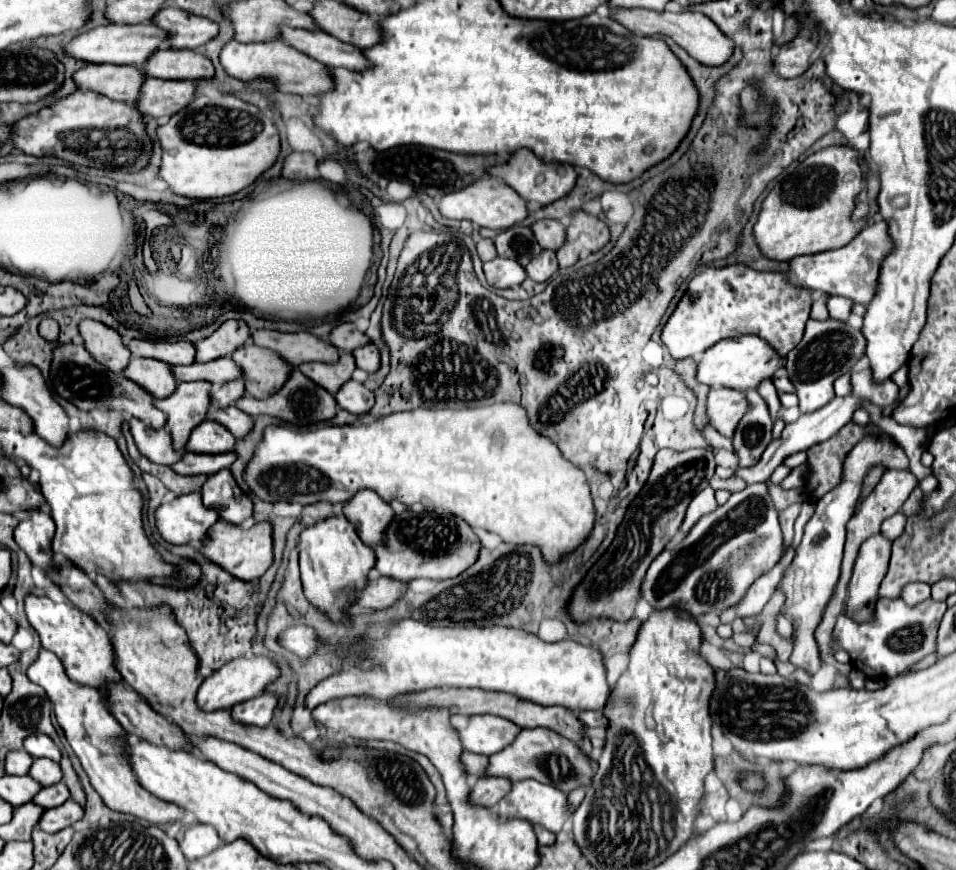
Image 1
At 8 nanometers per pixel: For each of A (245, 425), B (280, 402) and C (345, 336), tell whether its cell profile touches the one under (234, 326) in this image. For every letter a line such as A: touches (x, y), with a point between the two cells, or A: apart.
A: apart
B: apart
C: apart

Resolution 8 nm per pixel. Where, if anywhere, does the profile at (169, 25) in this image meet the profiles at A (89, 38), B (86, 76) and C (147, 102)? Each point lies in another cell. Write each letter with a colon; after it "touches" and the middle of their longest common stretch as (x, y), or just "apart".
A: touches (163, 30)
B: apart
C: apart

